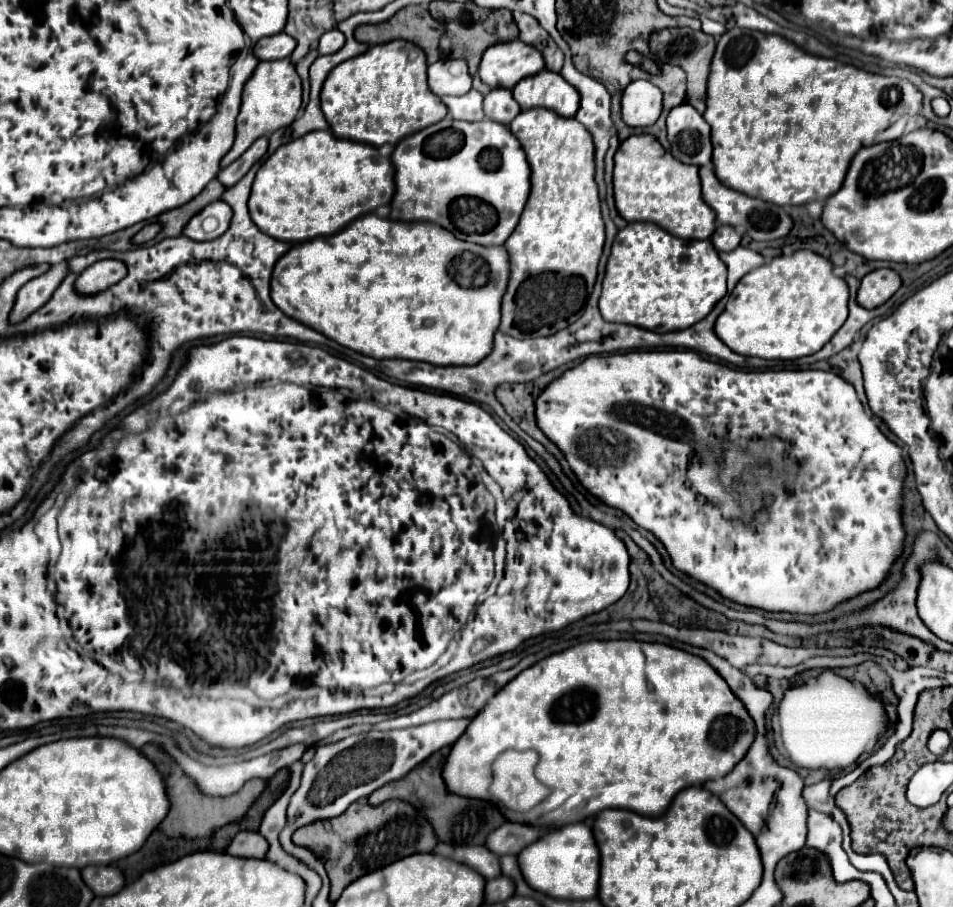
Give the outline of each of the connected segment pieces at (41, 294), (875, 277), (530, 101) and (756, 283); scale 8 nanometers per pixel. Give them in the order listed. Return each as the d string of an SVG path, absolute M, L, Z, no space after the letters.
M61 261L57 265L51 265L51 269L47 273L25 283L17 293L17 301L11 311L11 323L25 319L29 313L39 309L39 305L45 305L49 301L51 293L67 277L67 273L69 273L69 261Z
M893 269L871 271L861 279L857 301L865 309L875 309L883 305L899 289L899 285L901 285L901 279Z
M547 69L519 81L513 87L513 97L523 111L543 107L565 119L571 119L579 111L577 89L559 73L551 73Z
M797 251L791 257L775 257L769 265L747 273L727 299L725 311L715 321L717 337L735 353L761 359L799 359L817 353L847 319L849 289L831 273L831 263L813 251Z

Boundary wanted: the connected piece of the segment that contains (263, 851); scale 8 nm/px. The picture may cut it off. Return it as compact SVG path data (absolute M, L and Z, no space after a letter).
M239 831L231 845L227 847L229 855L237 855L237 857L265 857L269 849L267 839L257 833L257 831Z

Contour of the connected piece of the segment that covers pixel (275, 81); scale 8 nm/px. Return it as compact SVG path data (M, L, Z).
M291 59L261 61L243 91L243 103L241 103L241 111L237 115L235 143L229 149L229 153L221 159L221 167L227 167L241 153L245 153L257 137L271 135L273 131L291 125L291 121L295 119L299 109L301 109L301 79L299 79Z

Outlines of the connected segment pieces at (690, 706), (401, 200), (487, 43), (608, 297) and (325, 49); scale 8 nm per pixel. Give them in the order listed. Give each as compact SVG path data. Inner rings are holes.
M635 639L585 641L541 659L487 701L453 745L445 763L445 781L455 793L489 799L493 761L509 749L531 749L539 755L535 775L551 793L533 809L515 813L519 823L563 827L611 807L661 817L681 789L725 777L747 755L755 733L755 721L743 701L701 657Z
M443 119L419 133L401 139L391 155L395 165L395 195L391 199L391 219L431 221L453 231L449 221L449 203L461 195L479 197L497 209L503 221L503 233L487 233L487 245L503 245L513 233L525 201L529 197L529 163L523 147L507 125L493 121L455 121ZM491 149L489 163L483 165L481 151Z
M433 1L429 5L429 13L437 19L445 19L445 29L447 29L447 37L451 39L451 53L449 57L459 59L463 57L469 63L469 73L475 77L477 75L477 67L479 61L485 53L485 49L489 49L491 45L497 43L507 43L519 37L519 29L517 23L511 15L511 11L507 9L499 9L499 11L489 11L489 9L481 9L473 3L451 3L451 1Z
M629 223L615 235L615 241L611 245L611 255L605 267L603 293L599 299L599 311L603 319L611 323L631 323L655 333L669 333L701 321L725 293L727 267L719 259L709 239L687 241L669 235L655 223Z
M331 29L319 39L319 55L337 53L343 45L345 45L345 35L339 29Z

